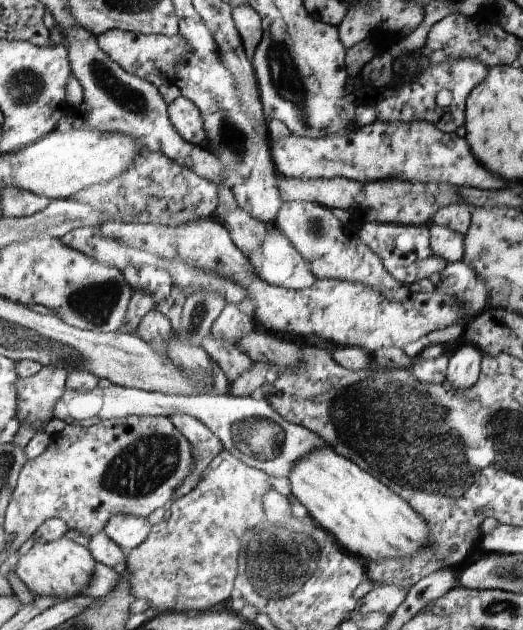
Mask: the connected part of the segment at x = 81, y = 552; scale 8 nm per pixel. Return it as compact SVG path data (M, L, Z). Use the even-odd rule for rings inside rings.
M64 537L50 543L34 543L25 554L19 557L16 574L29 590L38 595L71 600L91 587L96 563L90 548L76 540Z

